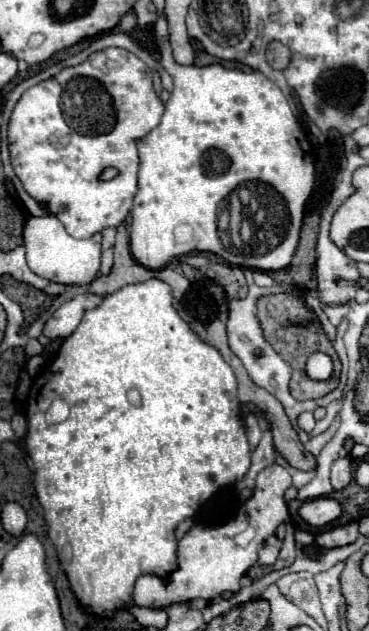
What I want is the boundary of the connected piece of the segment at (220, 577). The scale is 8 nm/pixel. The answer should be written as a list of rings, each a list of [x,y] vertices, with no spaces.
[[[272,464],[260,472],[254,494],[238,510],[238,514],[226,524],[192,526],[182,540],[178,540],[178,568],[166,578],[156,574],[142,574],[132,592],[132,602],[142,608],[168,608],[172,604],[186,604],[194,600],[214,602],[216,598],[228,600],[240,592],[240,582],[246,572],[258,562],[258,548],[268,536],[276,532],[280,524],[290,522],[288,504],[284,492],[292,486],[292,476],[278,464]]]

